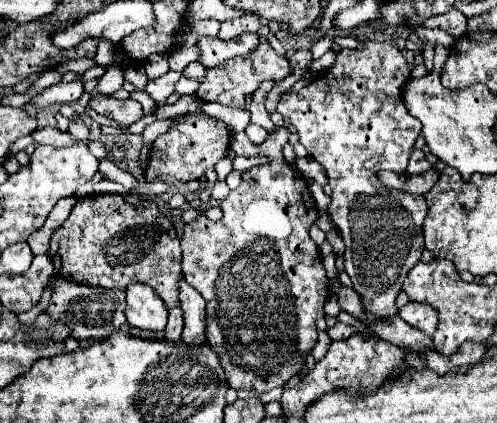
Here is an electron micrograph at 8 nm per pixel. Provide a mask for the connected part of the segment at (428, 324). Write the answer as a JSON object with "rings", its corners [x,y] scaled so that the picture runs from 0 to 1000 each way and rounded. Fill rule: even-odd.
{"rings":[[[823,714],[811,728],[803,728],[803,747],[823,771],[859,785],[859,794],[871,794],[879,780],[879,766],[883,766],[883,738],[875,738],[875,728],[867,728],[859,719],[843,719],[843,714]]]}

